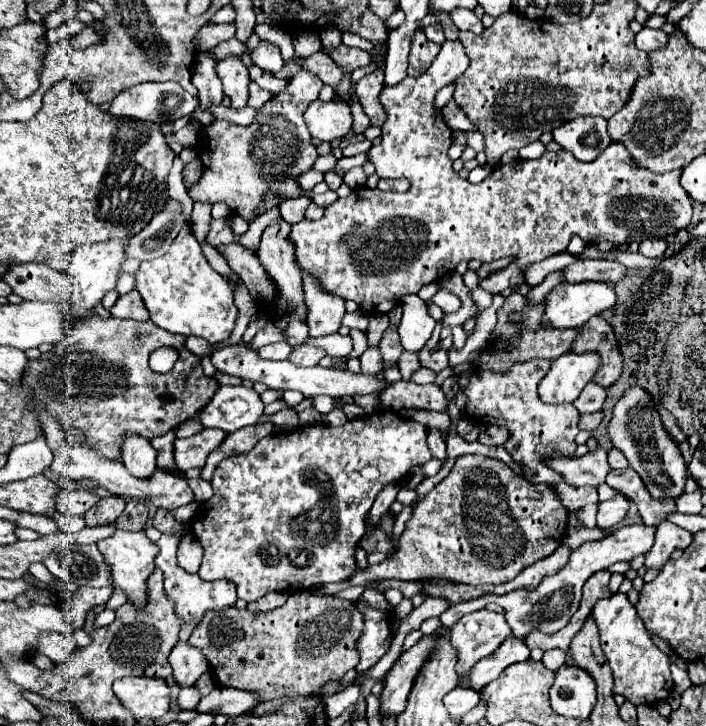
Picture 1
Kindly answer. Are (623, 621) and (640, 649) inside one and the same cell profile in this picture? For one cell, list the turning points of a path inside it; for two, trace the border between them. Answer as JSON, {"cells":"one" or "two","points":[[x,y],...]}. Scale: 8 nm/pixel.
{"cells":"one","points":[[626,648]]}

